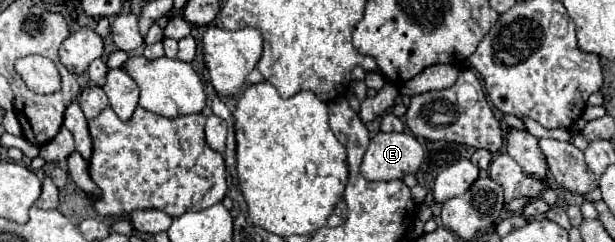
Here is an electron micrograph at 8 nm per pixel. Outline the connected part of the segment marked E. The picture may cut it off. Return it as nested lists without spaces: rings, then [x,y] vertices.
[[[378,132],[362,158],[360,172],[366,180],[396,180],[412,174],[424,162],[424,148],[412,134]]]

